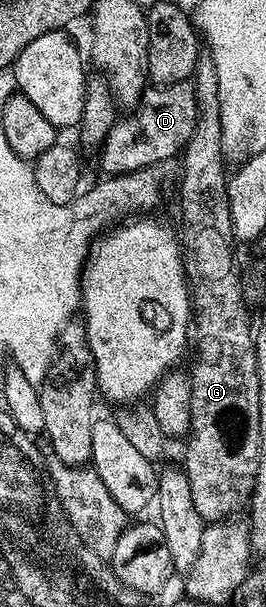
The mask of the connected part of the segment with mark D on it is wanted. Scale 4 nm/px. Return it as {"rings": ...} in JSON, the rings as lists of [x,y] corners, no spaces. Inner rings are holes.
{"rings":[[[190,81],[178,82],[172,86],[152,85],[144,89],[137,109],[128,114],[131,114],[128,118],[120,117],[112,124],[109,136],[101,147],[103,155],[100,156],[99,162],[103,165],[104,175],[128,174],[146,166],[158,166],[160,162],[171,162],[174,154],[176,157],[193,136],[199,119],[199,101],[195,99],[195,87]]]}

